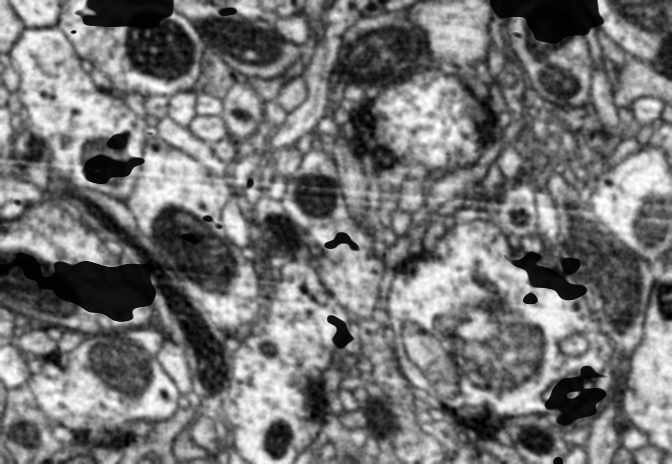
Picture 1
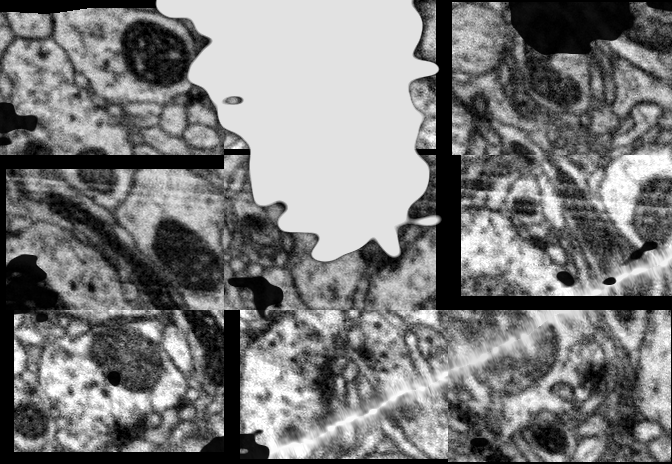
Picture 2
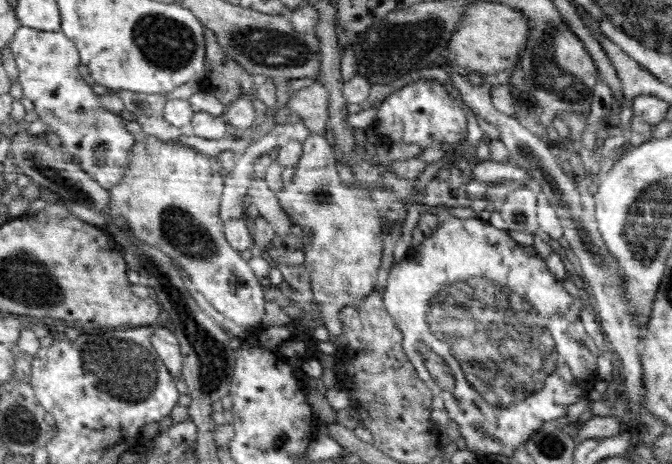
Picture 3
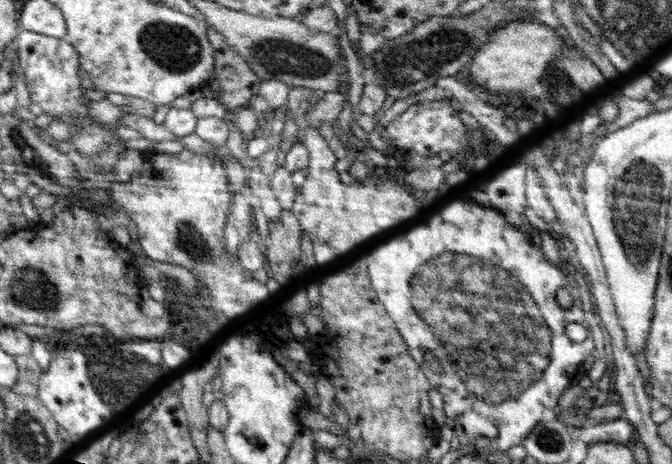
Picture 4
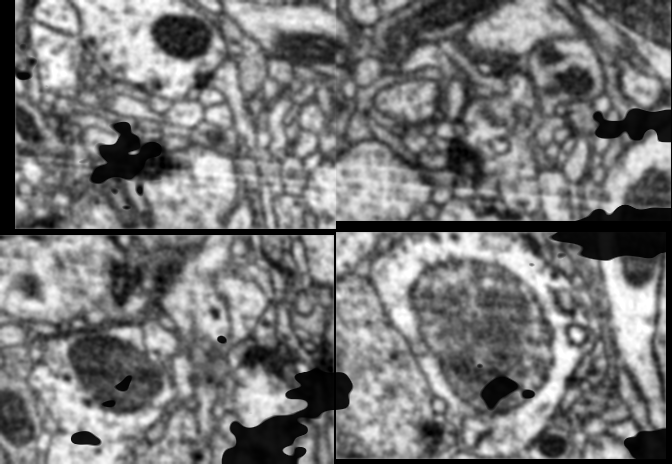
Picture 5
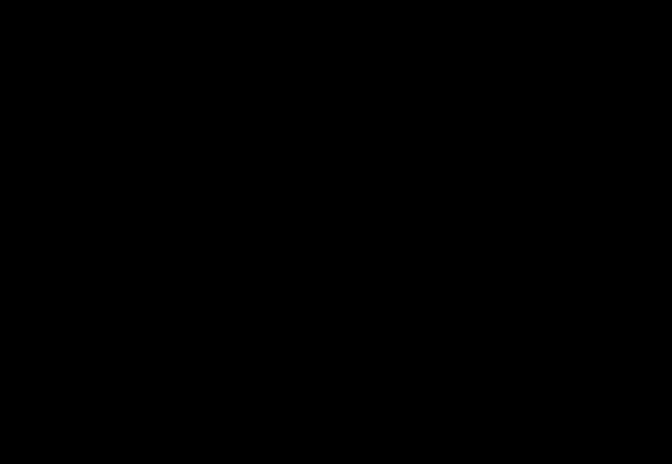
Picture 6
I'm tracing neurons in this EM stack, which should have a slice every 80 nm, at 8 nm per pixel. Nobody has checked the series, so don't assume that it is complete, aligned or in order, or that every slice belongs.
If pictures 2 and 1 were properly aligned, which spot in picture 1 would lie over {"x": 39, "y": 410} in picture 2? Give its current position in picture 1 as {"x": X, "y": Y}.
{"x": 32, "y": 420}

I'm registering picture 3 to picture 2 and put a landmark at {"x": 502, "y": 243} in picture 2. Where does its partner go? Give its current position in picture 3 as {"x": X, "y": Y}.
{"x": 496, "y": 254}

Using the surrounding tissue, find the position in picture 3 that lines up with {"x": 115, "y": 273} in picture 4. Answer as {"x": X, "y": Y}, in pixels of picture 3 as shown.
{"x": 107, "y": 262}

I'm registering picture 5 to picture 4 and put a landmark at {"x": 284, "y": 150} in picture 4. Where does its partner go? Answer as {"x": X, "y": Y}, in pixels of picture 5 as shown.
{"x": 293, "y": 138}

